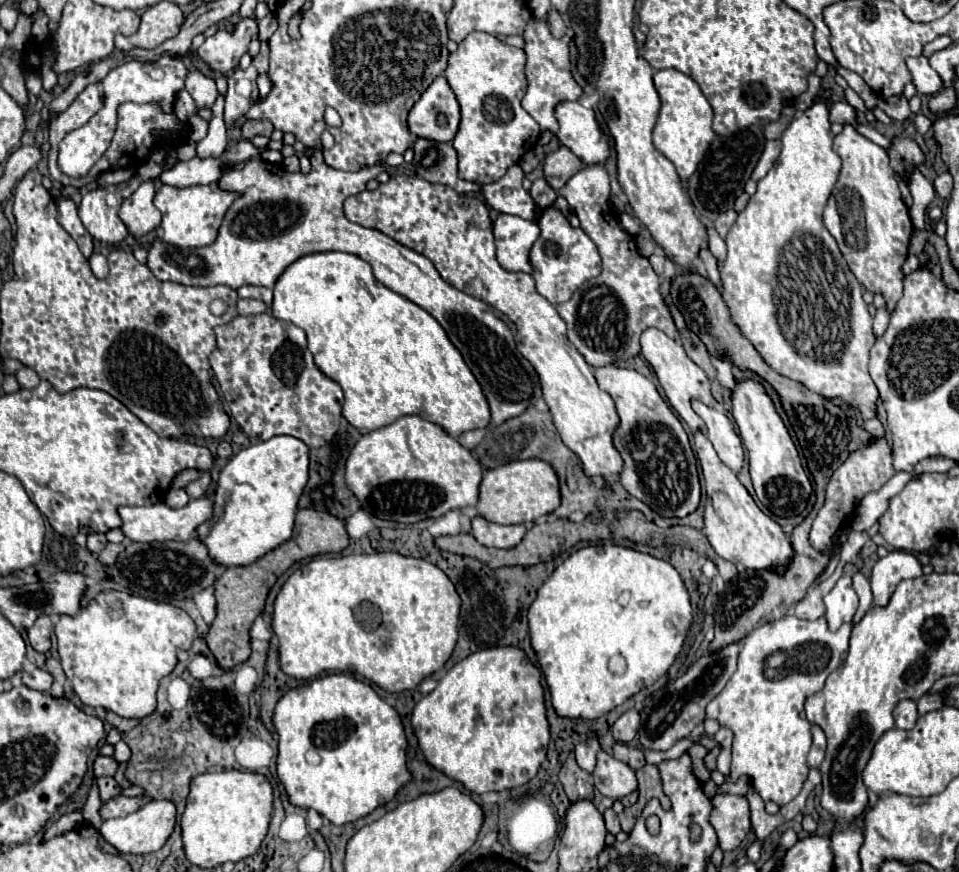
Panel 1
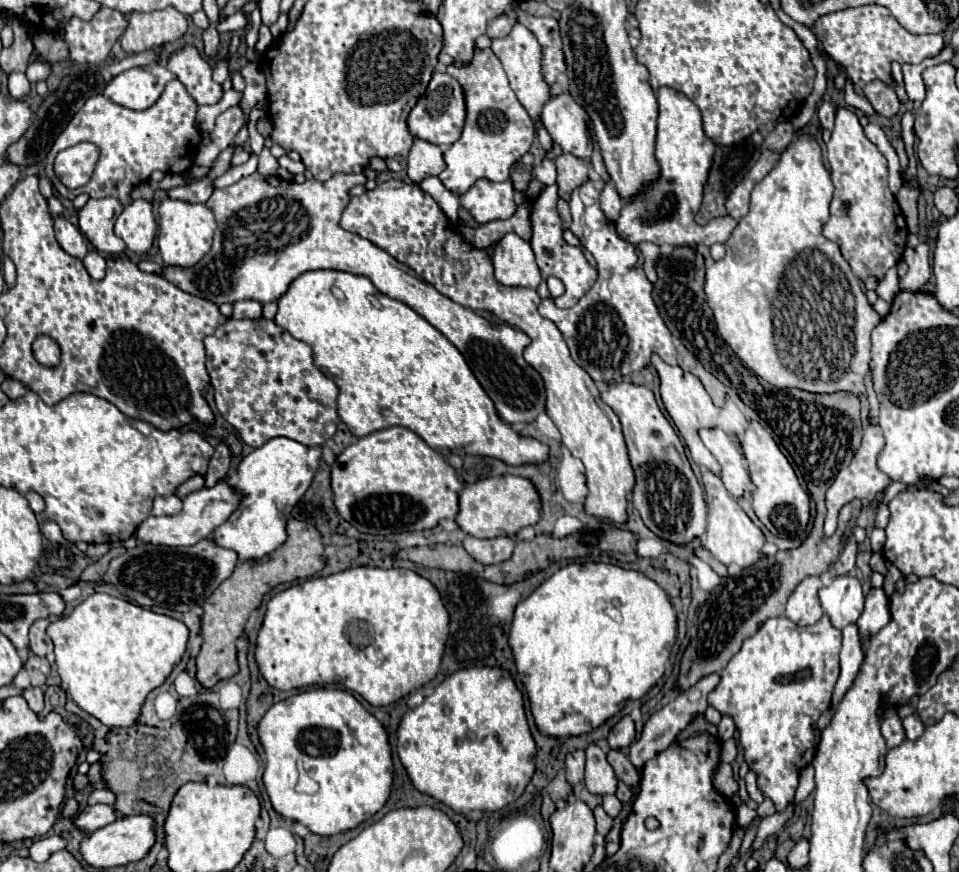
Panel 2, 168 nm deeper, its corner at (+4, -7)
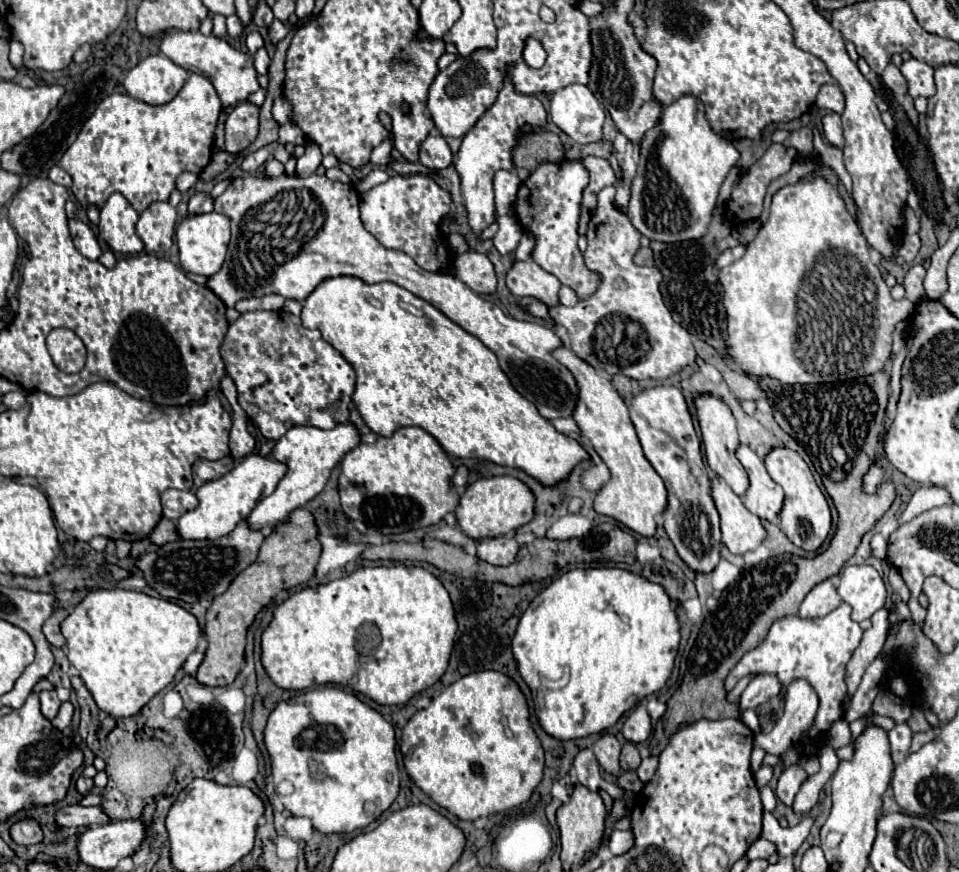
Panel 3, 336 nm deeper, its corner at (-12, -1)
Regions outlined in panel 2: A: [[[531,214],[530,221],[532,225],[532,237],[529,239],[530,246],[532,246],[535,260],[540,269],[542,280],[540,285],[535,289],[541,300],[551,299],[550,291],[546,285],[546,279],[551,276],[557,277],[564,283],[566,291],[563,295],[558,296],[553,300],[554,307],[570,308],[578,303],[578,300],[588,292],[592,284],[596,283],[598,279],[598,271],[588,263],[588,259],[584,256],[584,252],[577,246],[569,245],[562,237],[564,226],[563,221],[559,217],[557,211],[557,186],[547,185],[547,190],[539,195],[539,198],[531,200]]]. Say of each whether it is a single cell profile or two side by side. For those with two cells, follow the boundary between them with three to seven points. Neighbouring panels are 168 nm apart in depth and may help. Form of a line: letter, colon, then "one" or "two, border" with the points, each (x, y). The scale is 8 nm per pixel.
A: one

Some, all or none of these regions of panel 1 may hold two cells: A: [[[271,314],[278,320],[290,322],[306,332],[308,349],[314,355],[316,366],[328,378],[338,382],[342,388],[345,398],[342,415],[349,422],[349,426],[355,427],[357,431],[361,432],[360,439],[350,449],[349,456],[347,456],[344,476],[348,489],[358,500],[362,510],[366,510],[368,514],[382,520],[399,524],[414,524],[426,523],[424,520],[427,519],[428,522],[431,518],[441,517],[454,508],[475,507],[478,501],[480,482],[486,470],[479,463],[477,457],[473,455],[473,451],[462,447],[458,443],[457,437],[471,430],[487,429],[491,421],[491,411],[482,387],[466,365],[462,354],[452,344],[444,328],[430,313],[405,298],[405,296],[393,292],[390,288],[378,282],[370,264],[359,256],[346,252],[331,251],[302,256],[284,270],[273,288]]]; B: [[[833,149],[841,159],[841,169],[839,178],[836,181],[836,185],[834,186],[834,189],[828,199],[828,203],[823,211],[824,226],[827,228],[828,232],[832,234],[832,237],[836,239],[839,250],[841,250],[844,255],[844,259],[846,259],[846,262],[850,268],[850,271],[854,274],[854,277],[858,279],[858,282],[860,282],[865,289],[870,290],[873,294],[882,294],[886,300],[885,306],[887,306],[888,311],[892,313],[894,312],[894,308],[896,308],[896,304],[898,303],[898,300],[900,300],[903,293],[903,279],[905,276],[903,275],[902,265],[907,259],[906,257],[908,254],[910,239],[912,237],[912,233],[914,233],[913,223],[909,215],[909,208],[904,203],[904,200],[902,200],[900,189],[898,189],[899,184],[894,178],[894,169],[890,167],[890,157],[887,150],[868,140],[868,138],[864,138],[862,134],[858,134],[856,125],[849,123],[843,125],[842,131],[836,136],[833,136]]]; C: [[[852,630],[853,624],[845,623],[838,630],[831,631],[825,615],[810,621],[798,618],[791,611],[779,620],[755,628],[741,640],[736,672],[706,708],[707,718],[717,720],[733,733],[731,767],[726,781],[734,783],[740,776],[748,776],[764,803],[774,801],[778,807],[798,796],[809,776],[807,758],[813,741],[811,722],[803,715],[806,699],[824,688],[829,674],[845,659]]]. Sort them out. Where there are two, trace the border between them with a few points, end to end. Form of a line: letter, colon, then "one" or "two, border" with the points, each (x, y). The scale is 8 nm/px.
A: two, border (361, 432), (386, 425), (402, 415), (416, 414), (439, 425), (449, 435), (456, 438)
B: one
C: one

